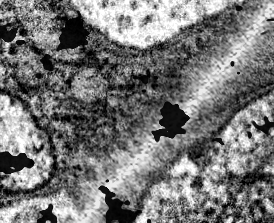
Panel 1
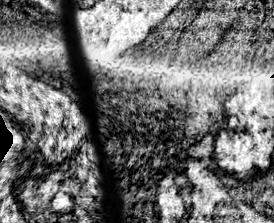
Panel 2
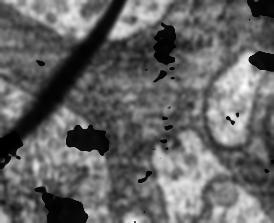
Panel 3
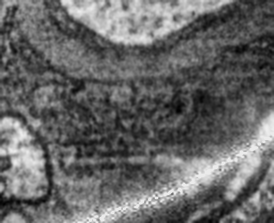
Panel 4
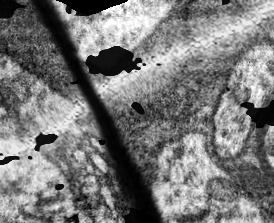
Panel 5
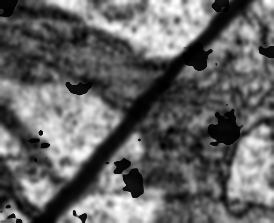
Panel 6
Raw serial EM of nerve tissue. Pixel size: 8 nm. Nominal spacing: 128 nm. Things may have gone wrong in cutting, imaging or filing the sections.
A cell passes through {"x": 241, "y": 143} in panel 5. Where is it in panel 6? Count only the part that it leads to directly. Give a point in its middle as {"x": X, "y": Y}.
{"x": 255, "y": 179}

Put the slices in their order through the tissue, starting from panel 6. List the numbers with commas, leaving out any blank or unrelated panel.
6, 4, 1, 2, 3, 5

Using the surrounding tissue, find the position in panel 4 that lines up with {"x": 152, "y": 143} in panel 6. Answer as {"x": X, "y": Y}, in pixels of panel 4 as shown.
{"x": 112, "y": 157}

